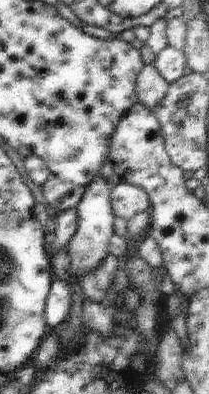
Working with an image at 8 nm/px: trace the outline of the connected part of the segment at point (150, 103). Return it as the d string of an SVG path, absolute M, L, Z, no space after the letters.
M144 65L136 77L138 103L154 109L160 103L160 99L166 95L166 89L168 89L168 81L156 71L156 67Z

